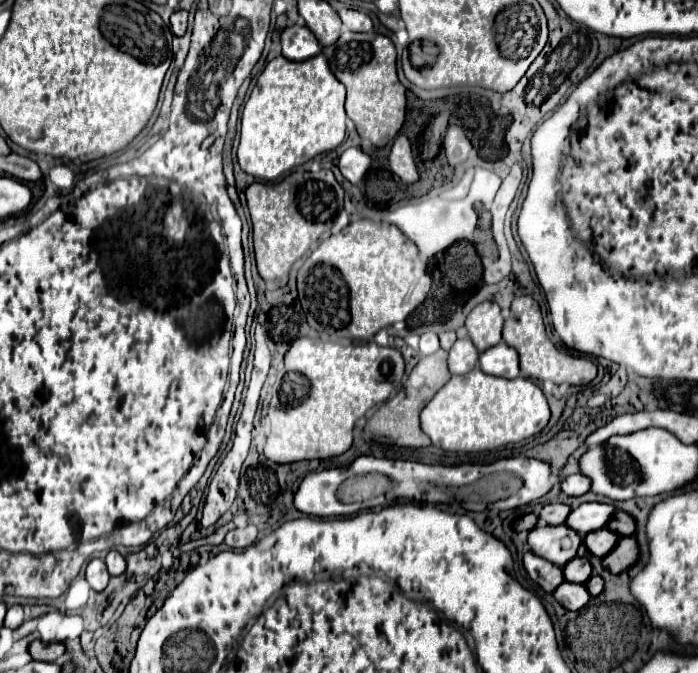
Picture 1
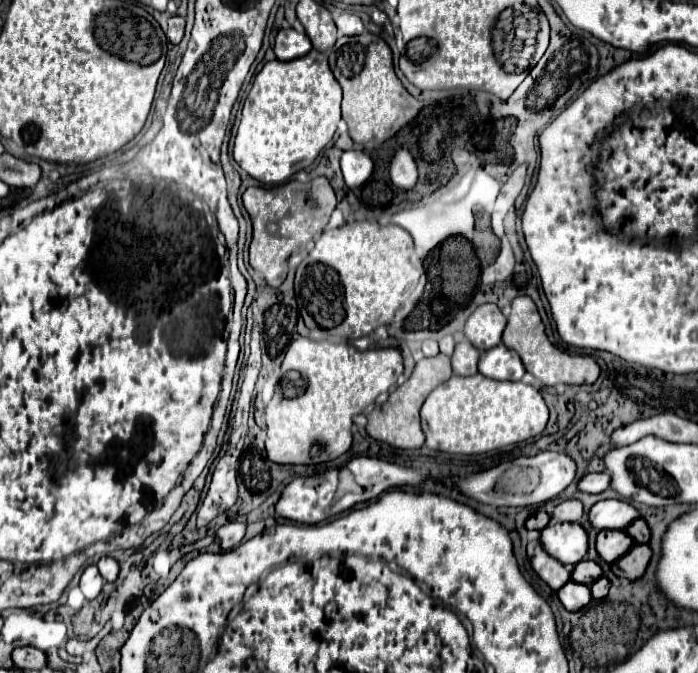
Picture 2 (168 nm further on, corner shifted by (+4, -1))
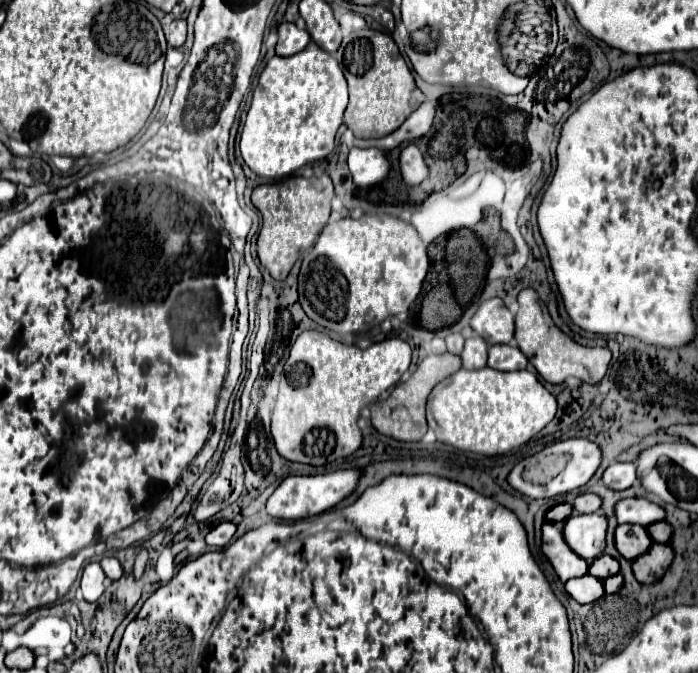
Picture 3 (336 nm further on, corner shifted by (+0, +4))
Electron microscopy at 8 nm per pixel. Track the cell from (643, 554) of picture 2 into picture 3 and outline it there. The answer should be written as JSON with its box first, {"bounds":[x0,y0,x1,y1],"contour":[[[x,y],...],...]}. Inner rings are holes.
{"bounds":[632,543,674,585],"contour":[[[654,543],[640,559],[632,561],[632,569],[640,583],[652,585],[660,577],[664,577],[664,573],[672,565],[672,559],[674,559],[674,551],[670,545]]]}

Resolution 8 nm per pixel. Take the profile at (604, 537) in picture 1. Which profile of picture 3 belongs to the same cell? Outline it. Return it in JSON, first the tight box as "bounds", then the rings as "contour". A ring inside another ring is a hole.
{"bounds":[616,525,652,561],"contour":[[[618,525],[616,529],[616,549],[622,557],[628,561],[638,559],[644,555],[652,545],[652,539],[648,537],[648,531],[642,525]]]}

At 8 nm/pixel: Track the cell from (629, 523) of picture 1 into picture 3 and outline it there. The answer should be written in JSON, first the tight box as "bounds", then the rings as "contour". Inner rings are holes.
{"bounds":[648,521,672,543],"contour":[[[660,521],[660,523],[654,523],[648,527],[648,533],[650,537],[656,541],[656,543],[668,543],[672,539],[672,527],[670,523],[666,521]]]}

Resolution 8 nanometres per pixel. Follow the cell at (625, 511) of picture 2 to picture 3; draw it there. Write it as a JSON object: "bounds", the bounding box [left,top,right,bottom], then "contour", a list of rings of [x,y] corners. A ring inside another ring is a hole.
{"bounds":[616,499,666,527],"contour":[[[622,499],[616,505],[616,519],[618,523],[638,523],[648,527],[656,521],[664,521],[666,511],[648,499]]]}

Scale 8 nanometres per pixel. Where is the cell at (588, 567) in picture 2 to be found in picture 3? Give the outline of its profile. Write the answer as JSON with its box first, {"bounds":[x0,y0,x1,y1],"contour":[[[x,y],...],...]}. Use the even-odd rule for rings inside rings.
{"bounds":[588,555,620,581],"contour":[[[600,555],[598,559],[594,559],[594,561],[592,561],[592,565],[590,565],[590,571],[588,571],[588,573],[604,581],[604,579],[608,579],[608,577],[616,575],[618,571],[620,571],[620,565],[618,565],[618,561],[616,561],[614,557]]]}

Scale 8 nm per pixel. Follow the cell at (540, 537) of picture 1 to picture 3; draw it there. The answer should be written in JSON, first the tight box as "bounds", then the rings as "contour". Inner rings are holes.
{"bounds":[564,513,608,561],"contour":[[[602,513],[576,515],[566,519],[564,539],[586,561],[596,559],[606,549],[608,519]]]}

